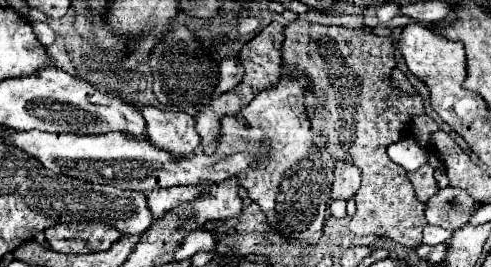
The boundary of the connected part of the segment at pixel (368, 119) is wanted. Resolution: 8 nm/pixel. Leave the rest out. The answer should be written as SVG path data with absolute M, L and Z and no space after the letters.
M294 19L284 27L282 59L290 67L302 69L310 75L310 91L306 91L306 103L310 103L310 123L314 131L328 137L328 151L334 161L352 161L362 171L362 185L356 193L356 223L350 223L350 231L356 235L380 235L392 241L416 249L422 243L422 229L428 223L424 217L426 203L418 201L412 183L406 177L406 169L392 163L386 155L386 147L404 137L406 121L424 115L420 95L408 95L390 85L390 71L394 69L394 43L390 37L378 37L360 29L328 27L302 19Z

